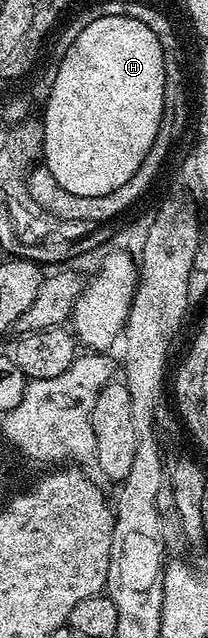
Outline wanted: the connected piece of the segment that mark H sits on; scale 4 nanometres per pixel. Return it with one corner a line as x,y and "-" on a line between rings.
98,17
98,21
90,21
86,29
82,29
74,45
67,49
64,56
58,59
55,64
56,76
54,85
50,89
48,102
43,104
42,122
44,125
44,146
42,148
42,163
50,173
54,175
58,185
69,193
77,194
81,197
102,197
103,194
114,193
120,186
124,185
134,173
138,173
139,166
142,165
154,145
154,137
160,128
163,111
163,87
166,85
166,73
164,72
164,50
158,41
158,37
142,21
134,21
133,17

